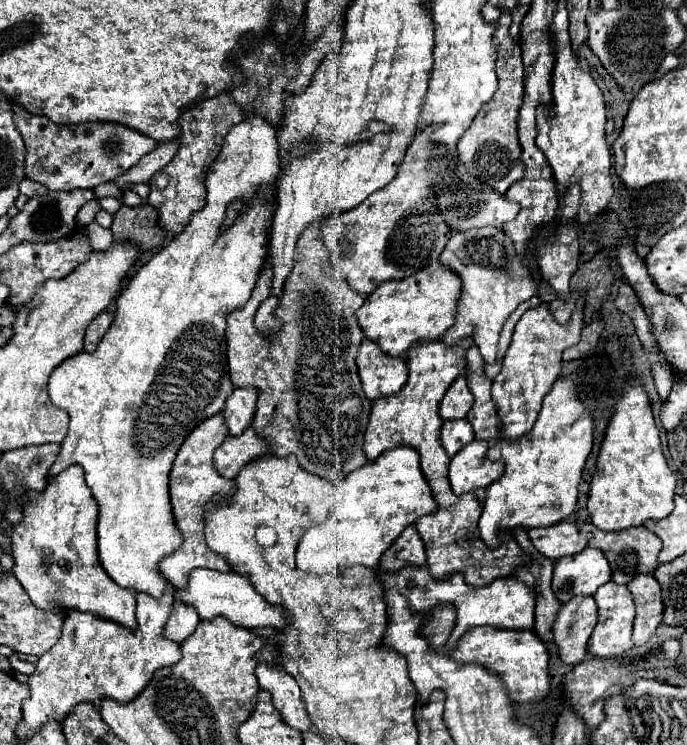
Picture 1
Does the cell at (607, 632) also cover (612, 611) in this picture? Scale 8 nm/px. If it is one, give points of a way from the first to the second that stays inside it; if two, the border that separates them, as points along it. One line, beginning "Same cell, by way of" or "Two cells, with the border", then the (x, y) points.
Same cell, by way of (616, 622)

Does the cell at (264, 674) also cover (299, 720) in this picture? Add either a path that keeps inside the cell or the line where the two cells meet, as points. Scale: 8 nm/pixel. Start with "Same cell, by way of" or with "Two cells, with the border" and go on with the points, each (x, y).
Same cell, by way of (290, 707)

